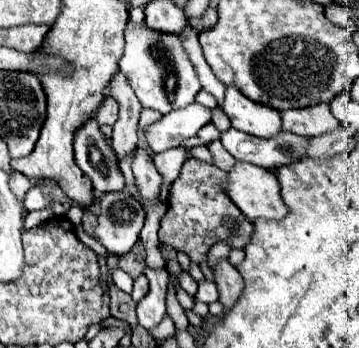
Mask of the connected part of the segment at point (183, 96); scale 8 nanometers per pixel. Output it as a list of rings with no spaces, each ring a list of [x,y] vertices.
[[[128,26],[120,68],[124,70],[124,74],[128,74],[130,86],[134,88],[140,104],[158,110],[160,114],[188,106],[200,92],[198,76],[182,48],[180,36],[156,34],[152,30],[146,30],[146,26]]]

